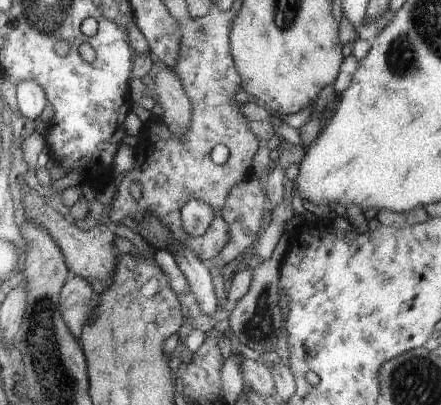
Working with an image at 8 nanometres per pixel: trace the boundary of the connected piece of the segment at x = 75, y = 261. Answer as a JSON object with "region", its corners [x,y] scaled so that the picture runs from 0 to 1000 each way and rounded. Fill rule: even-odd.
{"region":[[[54,449],[50,454],[48,501],[54,509],[52,533],[59,546],[93,558],[118,585],[118,593],[132,605],[134,620],[141,625],[154,681],[177,679],[193,689],[213,681],[222,694],[243,696],[247,681],[259,672],[261,642],[272,630],[254,602],[254,590],[263,583],[254,575],[243,546],[227,543],[218,558],[179,565],[168,556],[168,548],[156,546],[125,521],[120,506],[104,501],[77,467],[68,467]]]}

